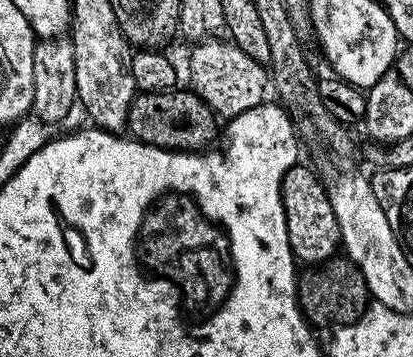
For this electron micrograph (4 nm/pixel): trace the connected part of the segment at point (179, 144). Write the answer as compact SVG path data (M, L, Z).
M176 88L161 92L136 93L131 101L129 134L132 139L144 142L147 146L156 146L162 150L180 152L203 152L215 137L220 137L221 126L215 111L205 104L205 100L194 89Z

